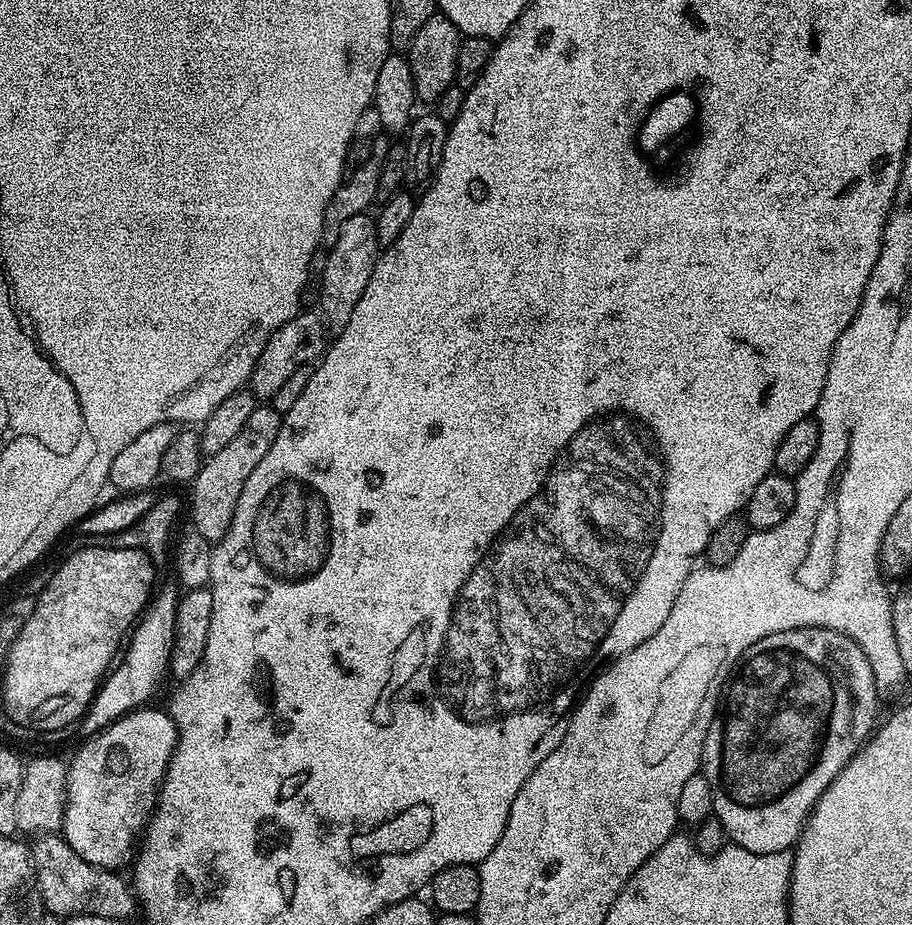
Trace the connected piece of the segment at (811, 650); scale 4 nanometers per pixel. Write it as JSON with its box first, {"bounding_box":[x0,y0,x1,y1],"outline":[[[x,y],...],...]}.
{"bounding_box":[702,628,878,854],"outline":[[[795,628],[778,634],[770,634],[754,642],[754,646],[750,646],[750,650],[744,652],[740,663],[731,673],[726,691],[722,696],[722,707],[718,712],[720,737],[716,741],[713,739],[705,747],[702,757],[702,775],[707,778],[712,787],[712,811],[715,819],[719,820],[721,826],[724,827],[727,839],[735,847],[745,848],[758,854],[789,851],[800,836],[800,831],[804,829],[804,821],[812,812],[820,795],[827,790],[830,782],[834,782],[834,778],[838,778],[840,771],[851,762],[852,757],[864,747],[868,737],[872,735],[874,725],[877,723],[876,699],[878,699],[876,683],[874,674],[870,670],[870,662],[866,662],[866,654],[862,654],[860,647],[850,637],[840,632],[829,628]]]}

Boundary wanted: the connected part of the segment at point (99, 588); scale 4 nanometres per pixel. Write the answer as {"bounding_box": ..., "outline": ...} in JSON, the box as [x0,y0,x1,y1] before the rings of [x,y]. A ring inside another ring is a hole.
{"bounding_box":[4,546,156,732],"outline":[[[85,546],[81,552],[61,562],[60,569],[49,578],[48,585],[38,592],[34,614],[30,614],[26,626],[22,626],[6,652],[4,708],[14,723],[33,728],[36,732],[56,732],[67,724],[75,725],[87,712],[96,689],[113,667],[130,629],[150,603],[154,592],[152,579],[156,576],[152,567],[154,561],[151,556],[129,548]]]}

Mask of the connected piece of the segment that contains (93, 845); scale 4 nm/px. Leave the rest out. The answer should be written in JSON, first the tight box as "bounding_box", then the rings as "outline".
{"bounding_box":[62,707,176,870],"outline":[[[152,707],[124,713],[87,737],[67,761],[62,835],[78,858],[96,868],[120,870],[133,859],[138,837],[156,806],[160,781],[176,748],[176,723],[165,709]]]}

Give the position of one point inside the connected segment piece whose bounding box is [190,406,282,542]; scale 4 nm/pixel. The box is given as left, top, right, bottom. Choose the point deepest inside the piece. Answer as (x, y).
(215, 488)

